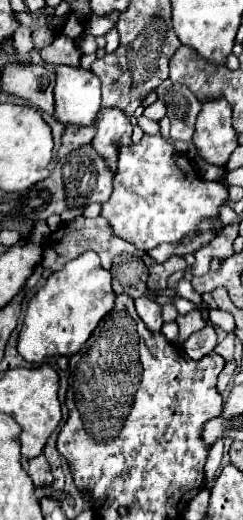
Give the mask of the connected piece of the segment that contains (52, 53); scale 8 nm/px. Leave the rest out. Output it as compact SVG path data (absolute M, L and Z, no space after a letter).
M57 34L53 44L43 48L39 54L41 54L43 62L47 62L47 64L55 64L55 66L65 64L65 66L73 66L73 68L81 66L79 62L83 56L77 42L69 40L65 34Z

